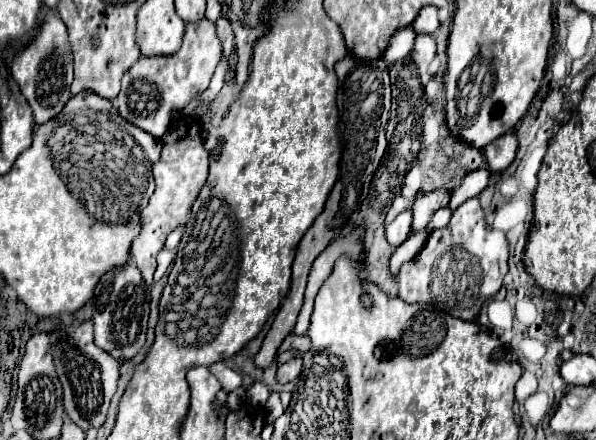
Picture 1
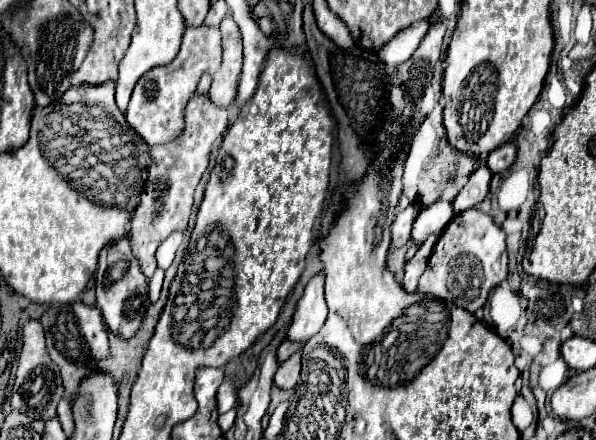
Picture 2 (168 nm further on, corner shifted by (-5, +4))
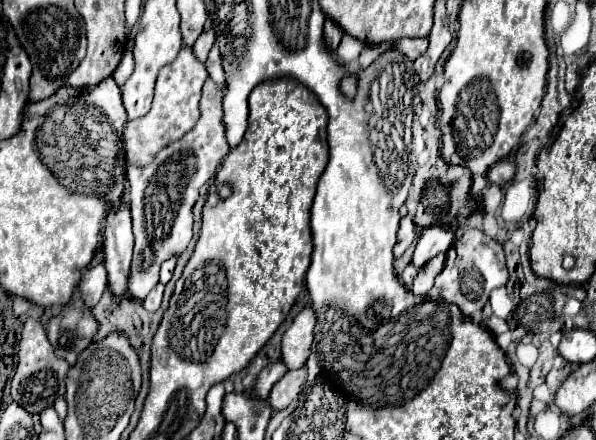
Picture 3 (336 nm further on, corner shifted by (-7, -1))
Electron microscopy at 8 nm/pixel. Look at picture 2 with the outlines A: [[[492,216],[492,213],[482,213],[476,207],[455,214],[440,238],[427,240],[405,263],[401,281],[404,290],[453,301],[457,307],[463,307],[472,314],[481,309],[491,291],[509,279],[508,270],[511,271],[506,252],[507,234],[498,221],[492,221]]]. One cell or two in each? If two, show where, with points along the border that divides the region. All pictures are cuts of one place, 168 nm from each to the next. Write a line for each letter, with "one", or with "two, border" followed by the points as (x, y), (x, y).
A: two, border (436, 239), (425, 270), (419, 276), (416, 287), (417, 291)

